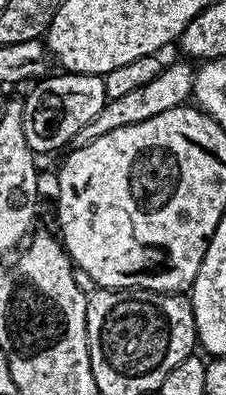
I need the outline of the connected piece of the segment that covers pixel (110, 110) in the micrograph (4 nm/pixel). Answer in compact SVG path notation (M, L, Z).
M179 59L173 65L165 64L150 83L145 83L142 87L137 87L135 91L129 91L127 95L121 95L119 99L105 100L102 111L74 135L70 145L72 149L86 147L86 143L94 143L98 135L106 135L109 131L118 131L118 127L130 127L130 123L142 123L145 119L154 119L154 115L162 115L162 111L170 111L174 107L185 104L193 96L196 88L196 75L187 60Z

